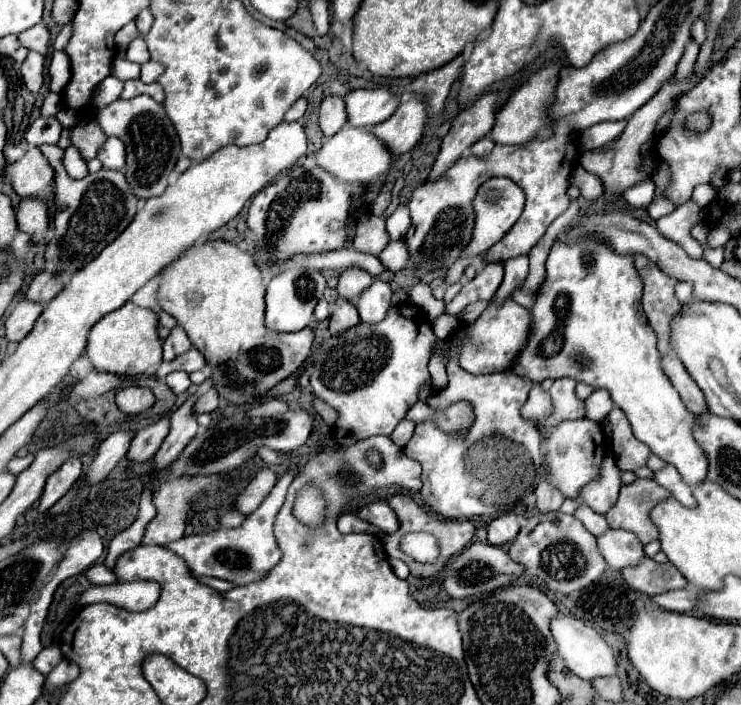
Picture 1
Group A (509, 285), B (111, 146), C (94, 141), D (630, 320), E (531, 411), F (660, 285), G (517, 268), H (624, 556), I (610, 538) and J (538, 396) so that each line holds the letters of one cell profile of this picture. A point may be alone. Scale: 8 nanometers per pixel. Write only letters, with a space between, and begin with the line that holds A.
A G
B
C
D
E J
F
H I

